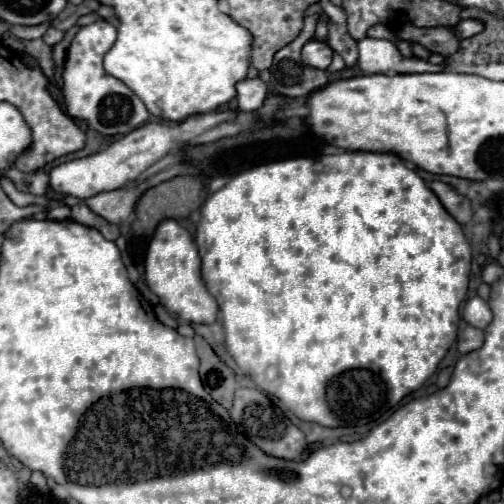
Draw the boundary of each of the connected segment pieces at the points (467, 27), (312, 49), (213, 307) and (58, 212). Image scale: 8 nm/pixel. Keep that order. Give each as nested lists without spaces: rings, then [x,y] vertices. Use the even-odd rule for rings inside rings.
[[[462,20],[454,30],[462,38],[472,38],[472,36],[476,36],[476,34],[480,34],[484,30],[484,24],[478,22],[478,20]]]
[[[310,40],[302,48],[302,60],[308,66],[314,66],[318,70],[328,70],[332,62],[332,48],[320,40]]]
[[[164,220],[148,246],[146,284],[160,298],[162,306],[192,324],[212,324],[218,318],[218,304],[200,278],[200,256],[190,232],[176,220]]]
[[[60,204],[60,206],[54,206],[48,210],[48,220],[62,222],[62,220],[68,220],[68,216],[70,216],[70,206],[66,206],[66,204]]]

